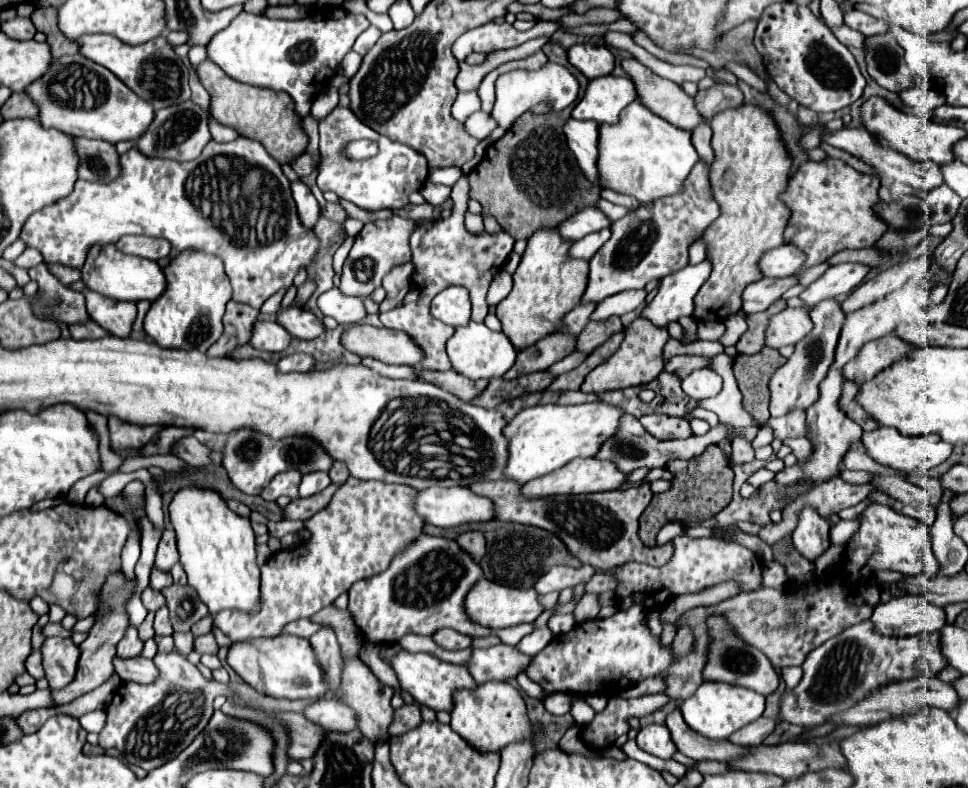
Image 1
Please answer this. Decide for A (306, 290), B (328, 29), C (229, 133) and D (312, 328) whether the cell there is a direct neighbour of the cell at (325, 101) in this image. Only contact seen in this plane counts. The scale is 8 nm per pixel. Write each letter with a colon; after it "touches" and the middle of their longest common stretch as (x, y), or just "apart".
A: apart
B: touches (317, 96)
C: apart
D: apart

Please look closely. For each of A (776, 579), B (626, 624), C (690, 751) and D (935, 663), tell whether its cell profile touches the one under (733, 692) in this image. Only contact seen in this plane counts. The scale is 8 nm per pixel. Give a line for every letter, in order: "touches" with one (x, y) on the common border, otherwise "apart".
A: apart
B: touches (693, 693)
C: touches (695, 730)
D: touches (745, 725)

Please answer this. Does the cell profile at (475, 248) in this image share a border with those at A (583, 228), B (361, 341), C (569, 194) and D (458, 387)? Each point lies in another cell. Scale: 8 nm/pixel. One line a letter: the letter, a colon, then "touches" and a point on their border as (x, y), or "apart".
A: apart
B: touches (413, 338)
C: touches (468, 185)
D: touches (435, 370)

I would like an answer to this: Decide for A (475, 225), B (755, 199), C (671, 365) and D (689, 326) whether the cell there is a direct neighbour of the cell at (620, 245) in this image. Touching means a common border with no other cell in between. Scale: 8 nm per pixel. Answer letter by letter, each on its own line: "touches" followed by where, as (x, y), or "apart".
A: apart
B: touches (715, 200)
C: apart
D: apart

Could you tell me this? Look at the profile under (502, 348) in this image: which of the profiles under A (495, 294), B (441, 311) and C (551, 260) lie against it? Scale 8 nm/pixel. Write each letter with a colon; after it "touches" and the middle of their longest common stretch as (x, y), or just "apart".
A: apart
B: touches (462, 325)
C: touches (508, 339)

